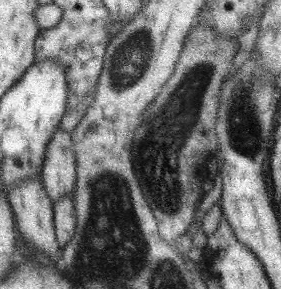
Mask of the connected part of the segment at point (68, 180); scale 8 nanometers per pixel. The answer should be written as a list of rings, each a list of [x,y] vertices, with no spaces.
[[[60,126],[46,143],[40,179],[44,192],[54,204],[59,198],[73,190],[75,184],[75,158],[70,134],[64,133]]]

